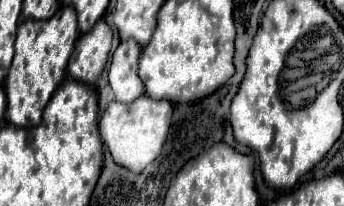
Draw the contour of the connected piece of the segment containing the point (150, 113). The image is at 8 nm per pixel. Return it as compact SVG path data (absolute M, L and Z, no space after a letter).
M141 95L131 103L113 101L101 115L99 131L115 163L135 173L143 171L161 153L161 147L169 133L171 113L173 113L173 105L169 101L153 101L147 95Z

